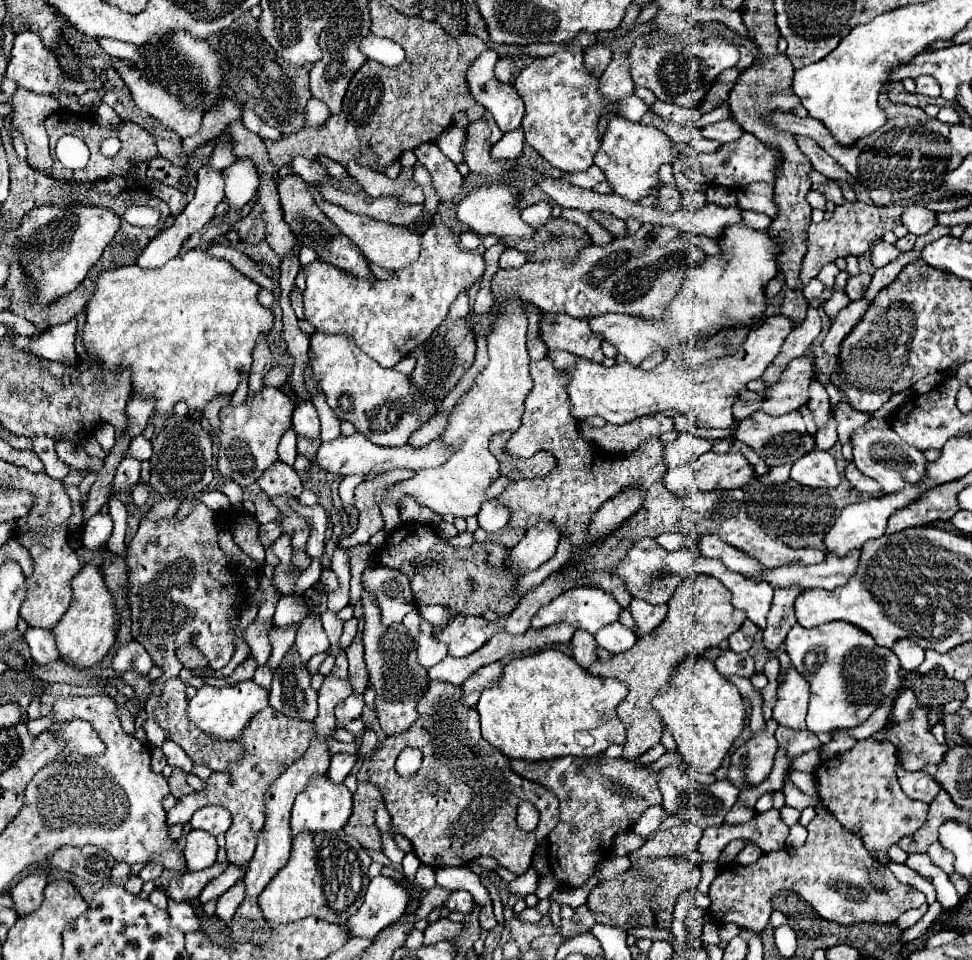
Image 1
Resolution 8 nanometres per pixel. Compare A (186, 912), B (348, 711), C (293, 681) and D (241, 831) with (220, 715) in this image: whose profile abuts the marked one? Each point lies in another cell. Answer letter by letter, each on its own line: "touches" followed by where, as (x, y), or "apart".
A: apart
B: apart
C: touches (268, 697)
D: touches (252, 719)

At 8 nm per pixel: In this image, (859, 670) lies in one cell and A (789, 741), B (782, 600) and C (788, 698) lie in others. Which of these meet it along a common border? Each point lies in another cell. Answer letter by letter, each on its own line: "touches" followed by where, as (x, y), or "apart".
A: touches (812, 731)
B: touches (786, 635)
C: touches (808, 691)

